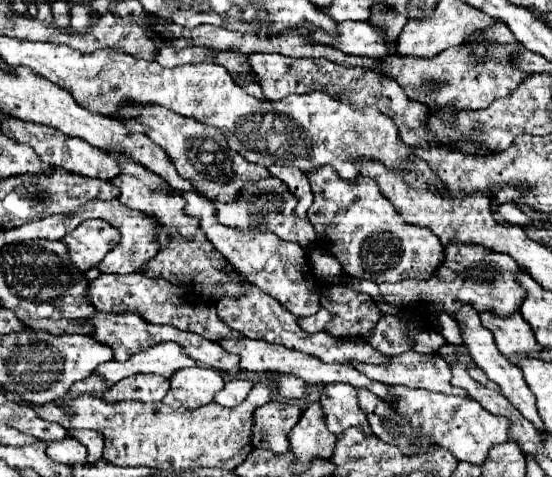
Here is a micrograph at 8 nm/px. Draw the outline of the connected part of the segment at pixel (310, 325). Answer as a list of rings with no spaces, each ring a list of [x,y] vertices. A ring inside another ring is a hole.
[[[321,308],[315,316],[299,318],[297,324],[299,324],[299,328],[301,328],[303,332],[307,332],[307,334],[315,334],[315,332],[323,332],[325,324],[329,322],[329,318],[331,318],[331,314],[329,314],[325,308]]]

